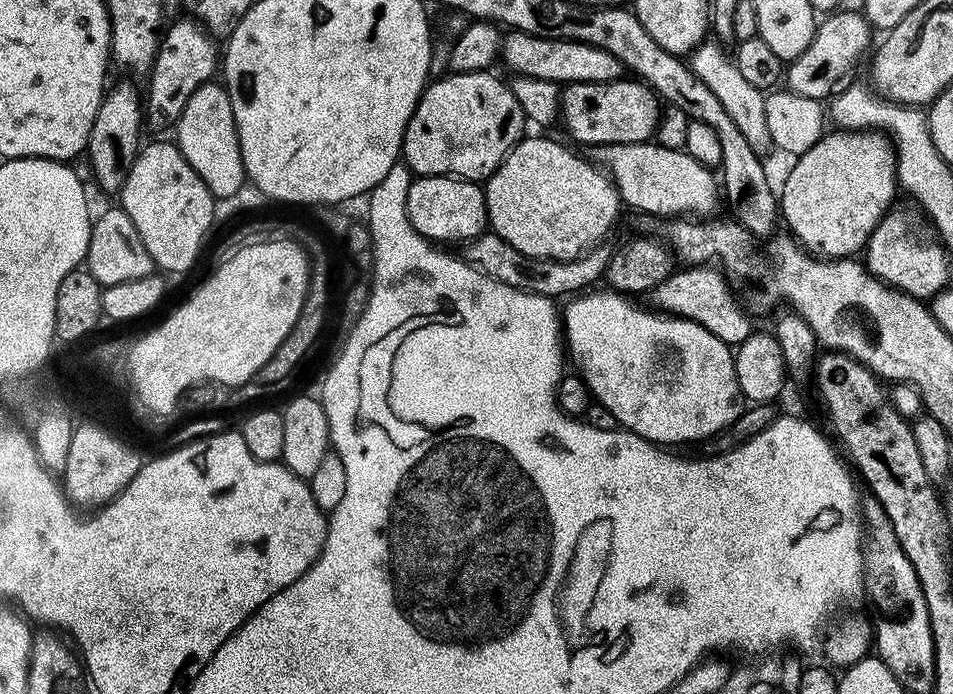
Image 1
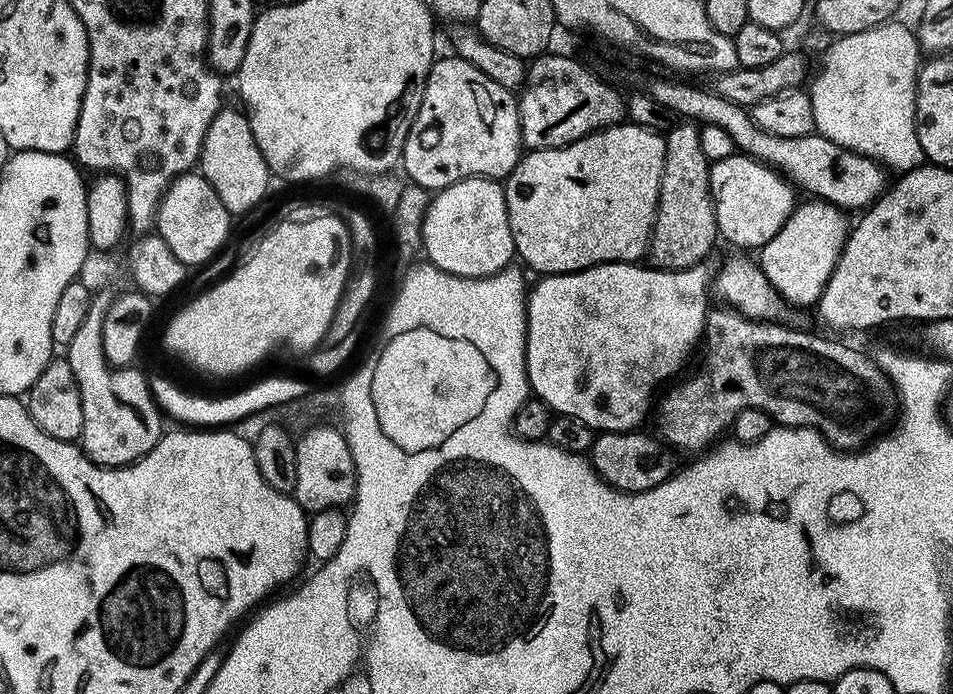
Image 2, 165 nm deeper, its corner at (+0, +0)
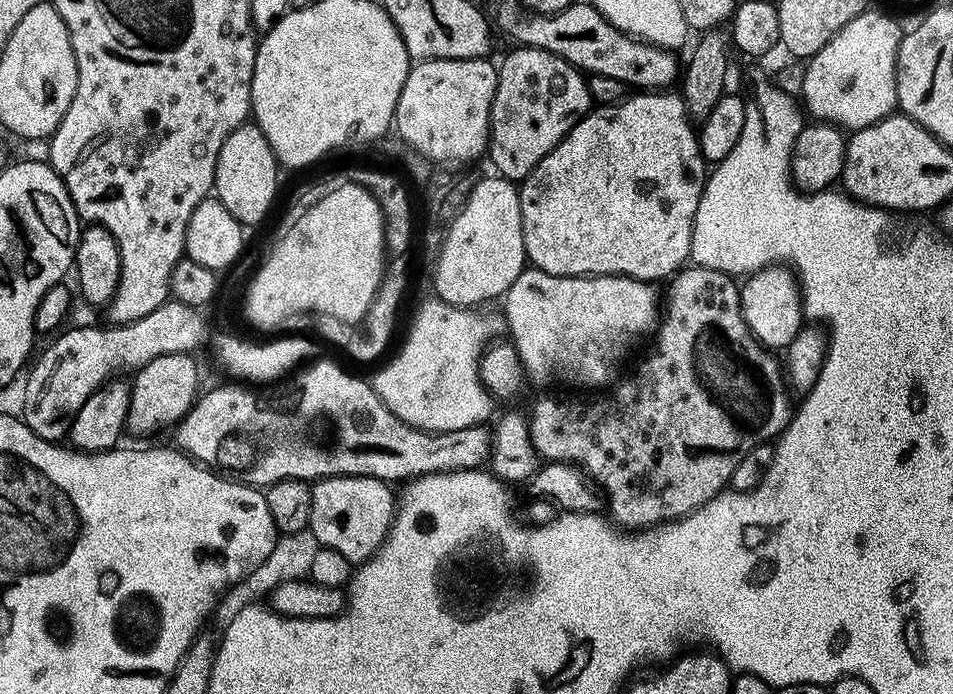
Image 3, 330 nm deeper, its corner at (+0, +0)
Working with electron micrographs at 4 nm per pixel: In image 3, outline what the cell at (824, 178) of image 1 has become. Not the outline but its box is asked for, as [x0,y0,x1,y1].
[739,266,806,350]

